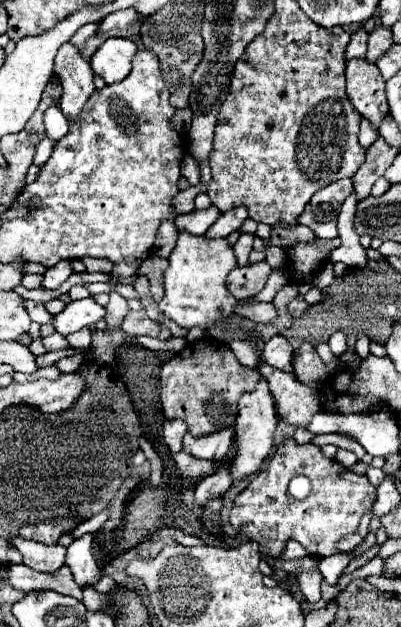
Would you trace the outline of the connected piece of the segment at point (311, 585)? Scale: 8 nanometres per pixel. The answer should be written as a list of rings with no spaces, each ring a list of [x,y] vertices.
[[[308,570],[308,572],[302,572],[298,576],[298,582],[300,582],[300,590],[302,594],[306,596],[308,602],[316,604],[320,600],[320,582],[322,582],[322,574],[320,570]]]

